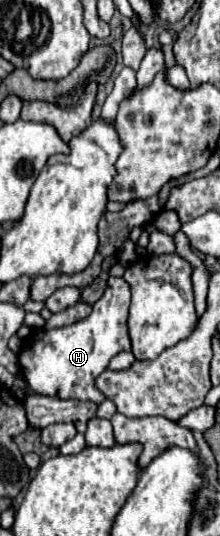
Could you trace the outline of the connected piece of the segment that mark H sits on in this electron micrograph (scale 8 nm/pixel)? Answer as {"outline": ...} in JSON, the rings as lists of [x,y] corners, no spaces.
{"outline":[[[109,277],[103,297],[93,305],[89,317],[61,329],[41,329],[23,339],[19,351],[19,369],[29,387],[47,397],[79,399],[101,403],[105,397],[95,387],[95,379],[107,369],[111,357],[121,351],[131,351],[127,315],[131,291],[125,279]]]}

